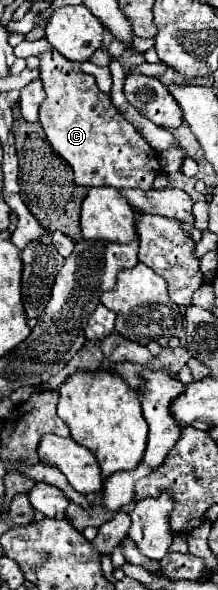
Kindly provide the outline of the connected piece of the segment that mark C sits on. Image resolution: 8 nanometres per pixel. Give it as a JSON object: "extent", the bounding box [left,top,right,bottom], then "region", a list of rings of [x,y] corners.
{"extent":[39,49,161,189],"region":[[[55,49],[39,55],[39,71],[45,89],[45,101],[39,109],[39,123],[53,151],[63,157],[75,175],[75,183],[83,187],[139,187],[149,189],[161,165],[157,153],[143,135],[121,117],[111,99],[97,87],[95,77],[79,69],[79,65],[61,57]]]}

